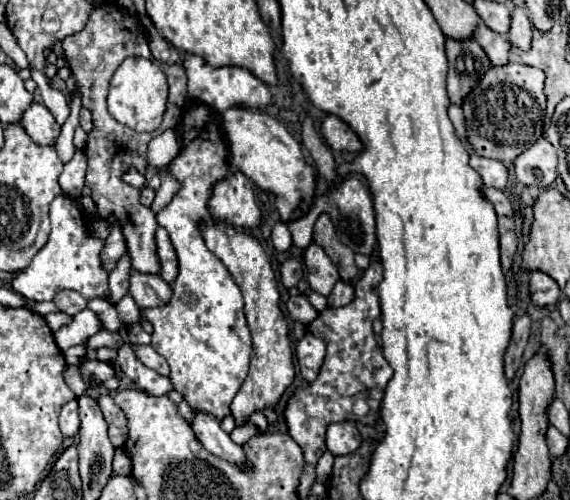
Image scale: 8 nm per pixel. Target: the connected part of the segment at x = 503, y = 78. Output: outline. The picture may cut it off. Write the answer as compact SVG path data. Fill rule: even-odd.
M511 61L503 67L491 67L481 83L463 103L467 119L467 145L479 155L511 163L543 135L545 115L545 73L541 69Z

